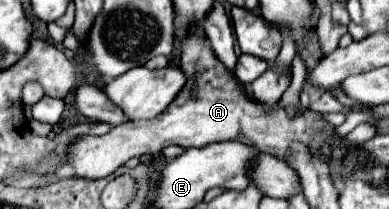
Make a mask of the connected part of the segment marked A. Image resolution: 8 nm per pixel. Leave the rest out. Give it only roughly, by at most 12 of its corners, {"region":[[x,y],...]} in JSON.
{"region":[[187,34],[187,78],[157,118],[67,146],[75,176],[105,178],[171,144],[239,140],[315,158],[333,126],[237,86],[205,34]]}

